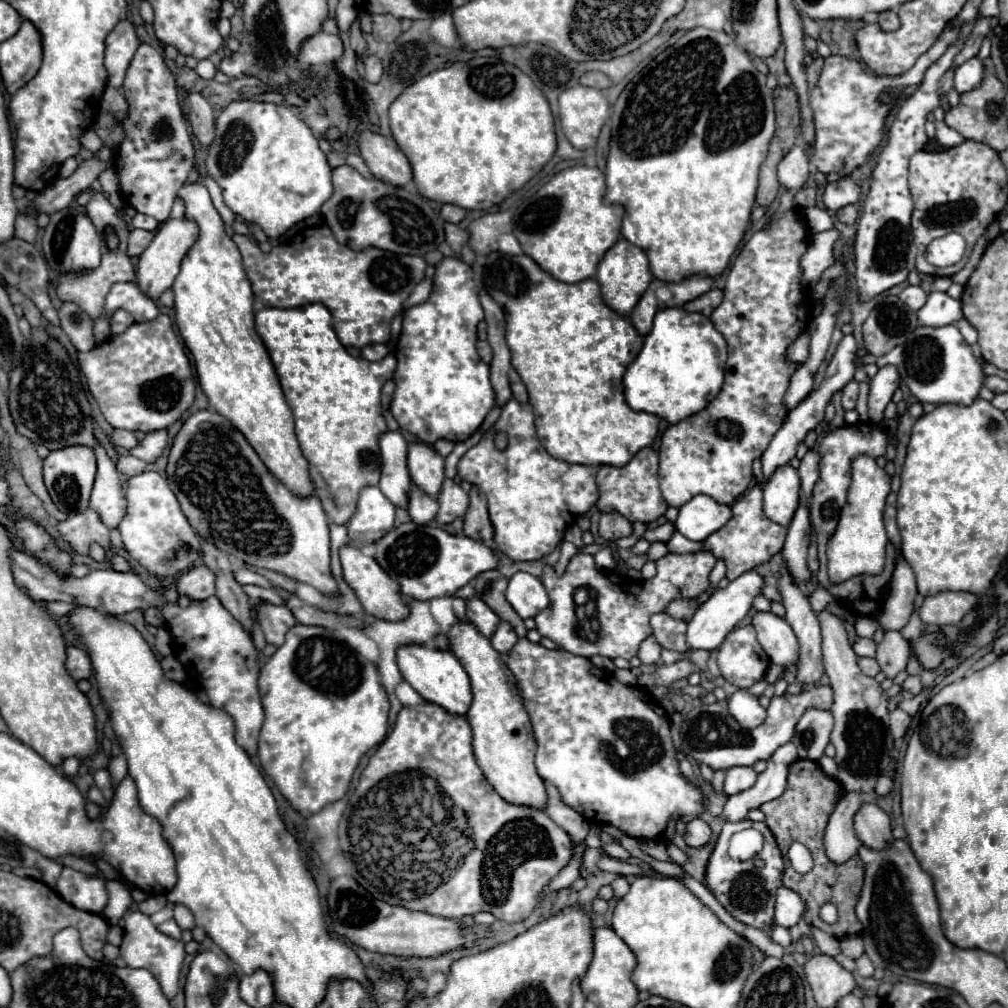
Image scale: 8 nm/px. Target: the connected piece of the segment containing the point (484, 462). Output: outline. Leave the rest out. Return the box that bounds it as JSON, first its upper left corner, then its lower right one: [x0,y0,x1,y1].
[458,399,598,561]

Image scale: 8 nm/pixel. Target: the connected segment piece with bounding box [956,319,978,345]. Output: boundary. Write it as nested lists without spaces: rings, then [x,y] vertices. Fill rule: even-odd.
[[[960,319],[958,323],[956,323],[956,327],[960,329],[960,333],[962,333],[962,337],[972,345],[972,343],[976,343],[978,341],[978,331],[966,321],[966,319]]]

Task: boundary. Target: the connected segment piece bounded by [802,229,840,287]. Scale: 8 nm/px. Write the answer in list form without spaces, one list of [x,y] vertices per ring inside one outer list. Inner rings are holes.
[[[838,229],[814,233],[810,237],[810,251],[806,251],[806,255],[802,257],[802,267],[804,267],[802,283],[806,287],[816,285],[820,275],[822,275],[822,271],[828,269],[836,261],[834,255],[832,255],[832,249],[834,249],[834,243],[838,239],[840,239],[840,231]]]

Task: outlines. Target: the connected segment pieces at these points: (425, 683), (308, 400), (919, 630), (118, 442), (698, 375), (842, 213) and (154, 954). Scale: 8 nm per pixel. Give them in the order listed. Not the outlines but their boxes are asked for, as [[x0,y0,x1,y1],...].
[[398,645,472,715],[256,303,396,523],[900,613,924,641],[112,431,138,449],[624,307,726,425],[836,205,858,225],[120,911,186,999]]

